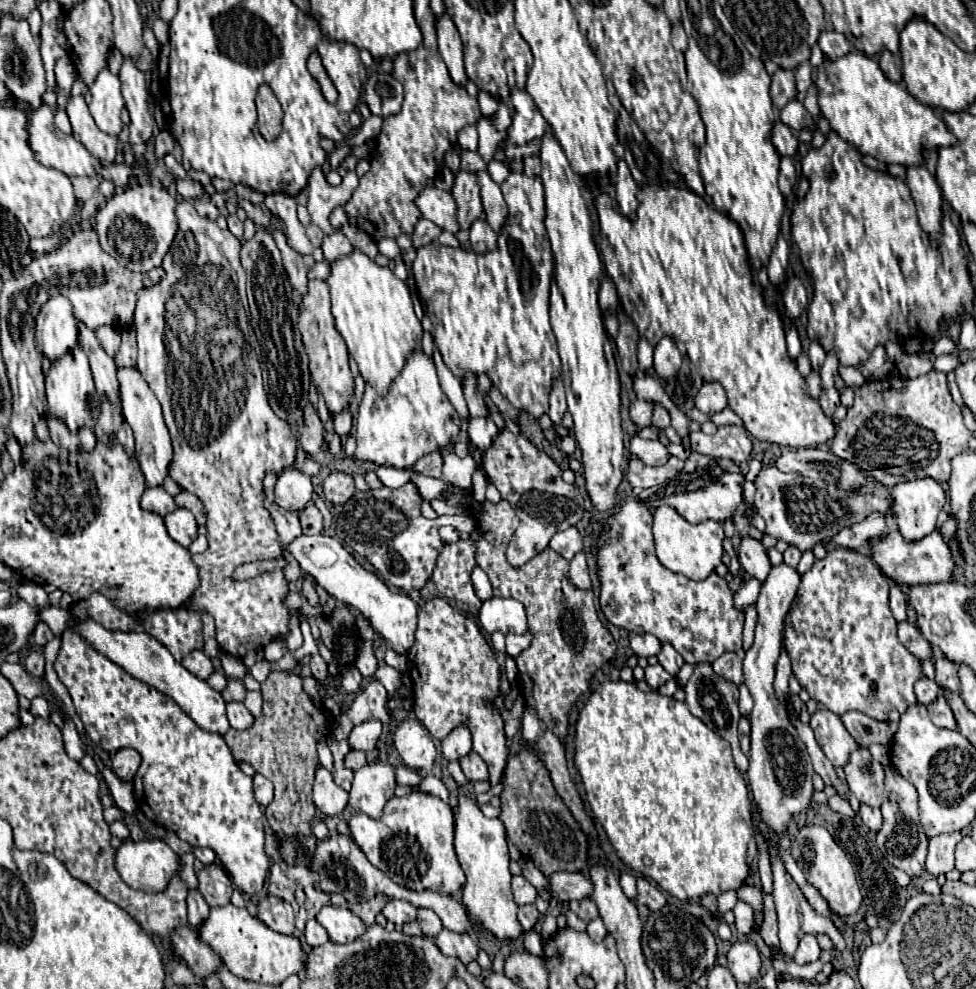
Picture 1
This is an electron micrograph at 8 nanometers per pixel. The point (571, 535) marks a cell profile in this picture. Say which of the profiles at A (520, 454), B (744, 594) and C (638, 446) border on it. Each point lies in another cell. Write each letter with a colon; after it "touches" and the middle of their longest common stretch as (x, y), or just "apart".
A: touches (559, 531)
B: apart
C: apart

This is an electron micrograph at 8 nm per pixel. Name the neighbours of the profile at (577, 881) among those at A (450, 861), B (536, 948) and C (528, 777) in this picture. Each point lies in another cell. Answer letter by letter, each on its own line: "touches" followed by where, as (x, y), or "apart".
A: apart
B: apart
C: touches (563, 870)

